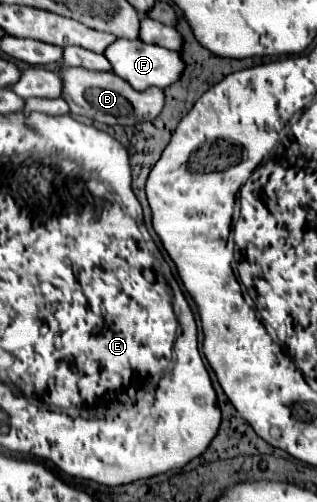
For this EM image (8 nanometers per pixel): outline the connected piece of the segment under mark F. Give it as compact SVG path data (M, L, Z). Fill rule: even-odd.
M118 38L116 42L112 42L104 50L104 56L108 58L114 74L124 78L134 90L144 90L148 86L158 86L158 88L170 86L180 76L180 70L184 70L184 64L180 62L180 54L178 52L160 48L160 46L154 46L154 44L144 44L140 40Z

